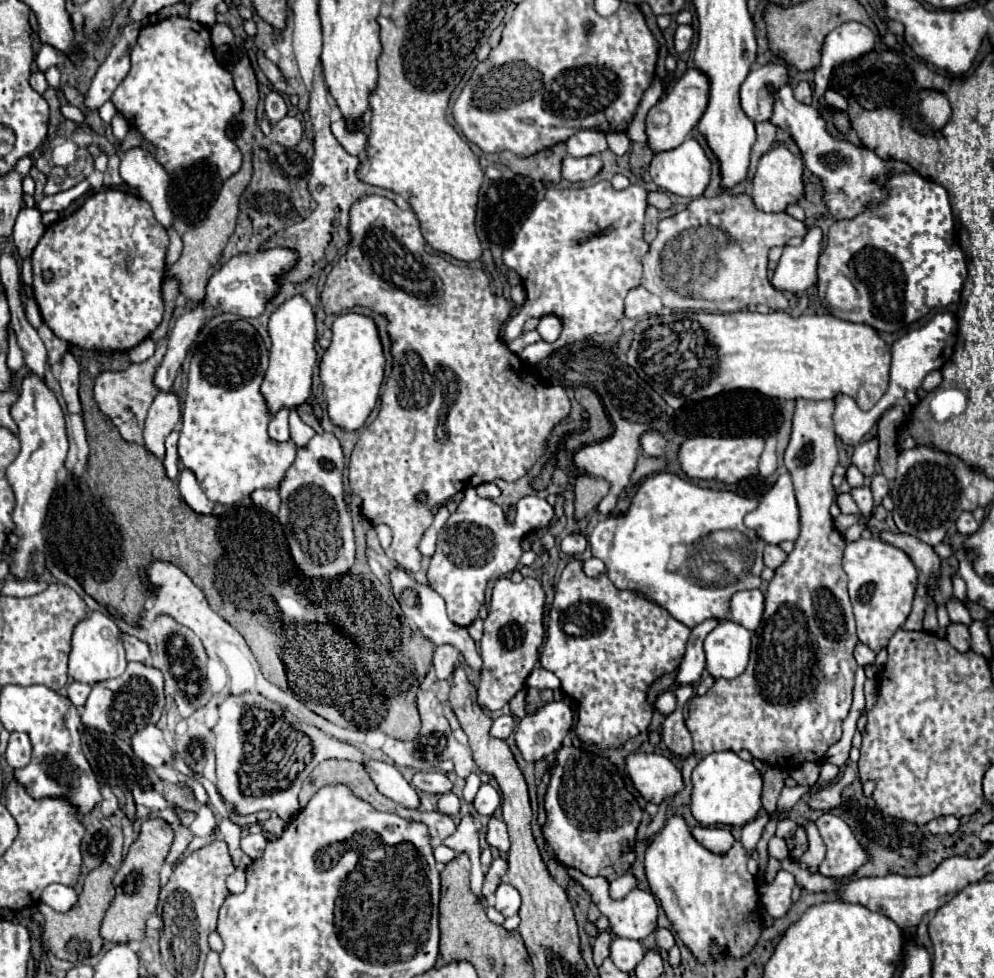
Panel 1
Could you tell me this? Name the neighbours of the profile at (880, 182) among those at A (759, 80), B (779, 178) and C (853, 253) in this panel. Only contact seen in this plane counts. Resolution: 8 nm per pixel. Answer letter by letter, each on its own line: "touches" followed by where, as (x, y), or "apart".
A: touches (775, 99)
B: touches (803, 162)
C: touches (881, 202)

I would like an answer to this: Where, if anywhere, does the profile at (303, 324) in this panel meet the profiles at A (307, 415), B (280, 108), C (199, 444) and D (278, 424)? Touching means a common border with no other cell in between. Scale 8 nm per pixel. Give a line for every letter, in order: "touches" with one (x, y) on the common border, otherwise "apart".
A: touches (302, 404)
B: apart
C: touches (261, 384)
D: touches (280, 410)

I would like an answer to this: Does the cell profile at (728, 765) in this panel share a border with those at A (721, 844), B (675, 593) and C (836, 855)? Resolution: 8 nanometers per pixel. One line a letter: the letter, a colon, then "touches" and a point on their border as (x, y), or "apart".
A: touches (713, 825)
B: apart
C: apart

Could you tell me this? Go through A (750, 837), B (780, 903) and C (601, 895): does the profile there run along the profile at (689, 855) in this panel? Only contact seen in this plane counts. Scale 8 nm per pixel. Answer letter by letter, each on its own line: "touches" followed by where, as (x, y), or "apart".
A: touches (744, 846)
B: touches (758, 896)
C: touches (655, 898)

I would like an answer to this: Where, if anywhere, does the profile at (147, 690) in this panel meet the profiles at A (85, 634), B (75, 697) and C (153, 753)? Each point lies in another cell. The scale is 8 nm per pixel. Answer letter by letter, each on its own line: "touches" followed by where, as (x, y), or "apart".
A: touches (112, 677)
B: touches (87, 698)
C: touches (140, 730)

